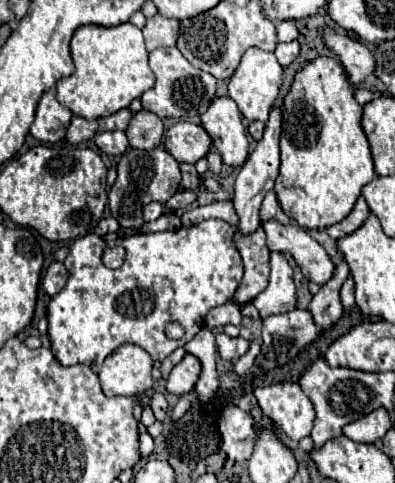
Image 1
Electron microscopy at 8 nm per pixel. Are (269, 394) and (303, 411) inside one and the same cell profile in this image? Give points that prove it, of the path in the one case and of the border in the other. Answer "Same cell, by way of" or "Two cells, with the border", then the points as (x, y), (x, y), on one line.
Same cell, by way of (304, 402)

